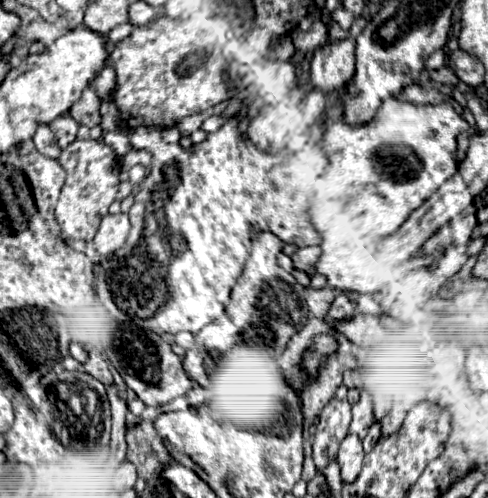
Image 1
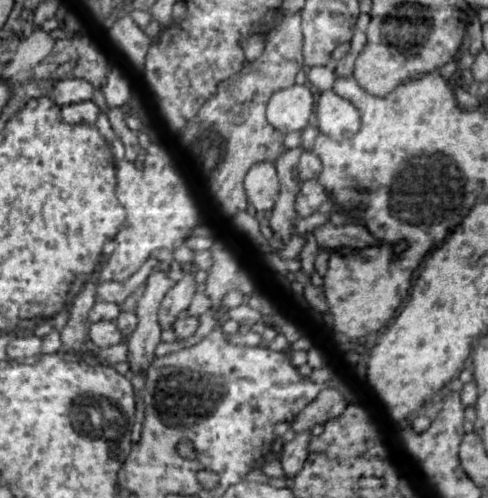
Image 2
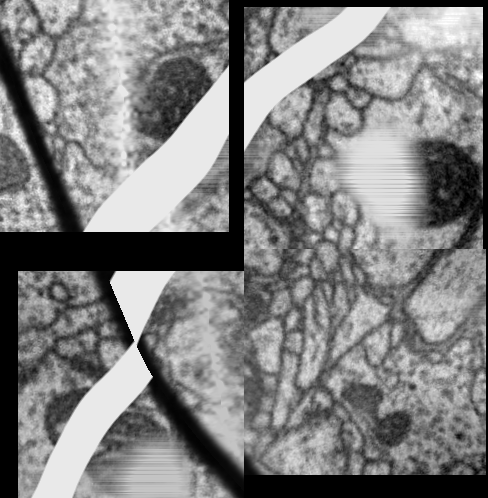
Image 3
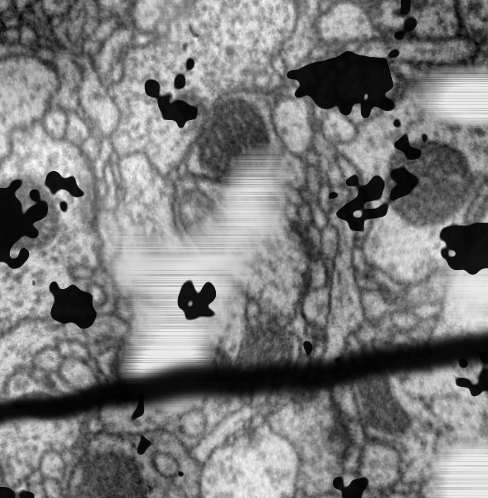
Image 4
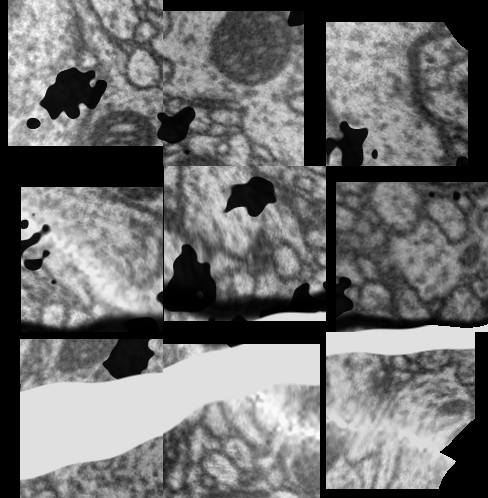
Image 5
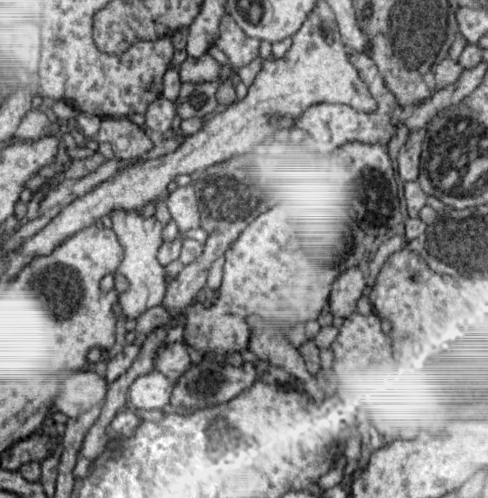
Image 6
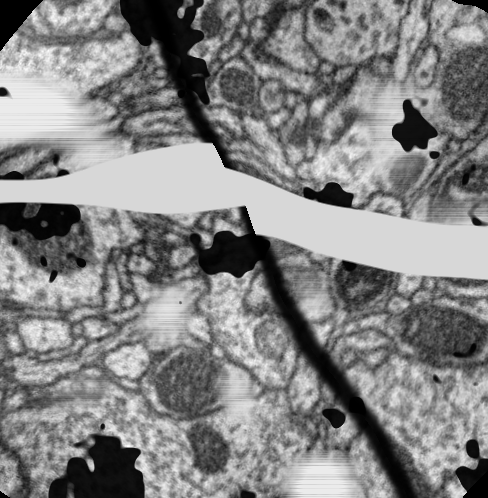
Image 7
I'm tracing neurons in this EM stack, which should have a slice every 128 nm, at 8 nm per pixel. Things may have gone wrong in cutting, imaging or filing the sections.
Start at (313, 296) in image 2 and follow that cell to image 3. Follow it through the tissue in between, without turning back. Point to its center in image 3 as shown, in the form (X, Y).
(339, 306)

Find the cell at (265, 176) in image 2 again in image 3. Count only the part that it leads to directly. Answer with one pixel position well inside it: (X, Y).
(281, 170)

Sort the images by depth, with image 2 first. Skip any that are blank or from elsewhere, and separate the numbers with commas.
2, 5, 3, 4, 7, 6, 1

